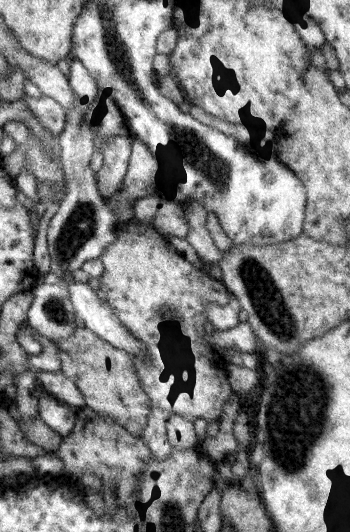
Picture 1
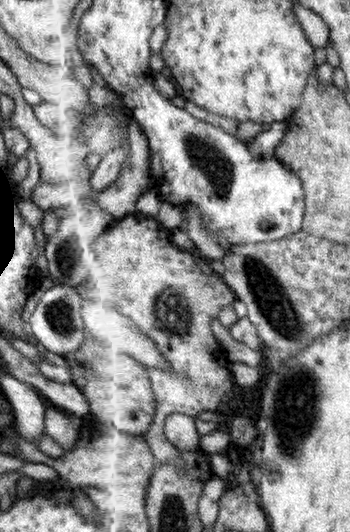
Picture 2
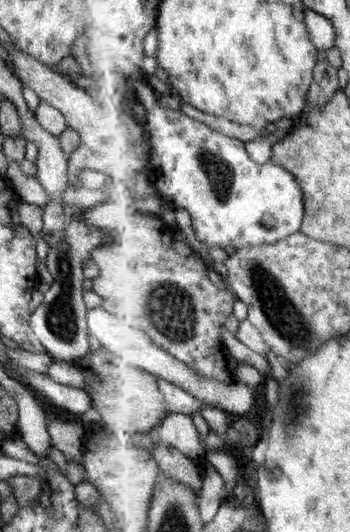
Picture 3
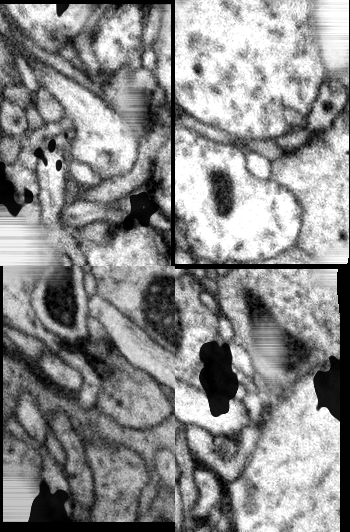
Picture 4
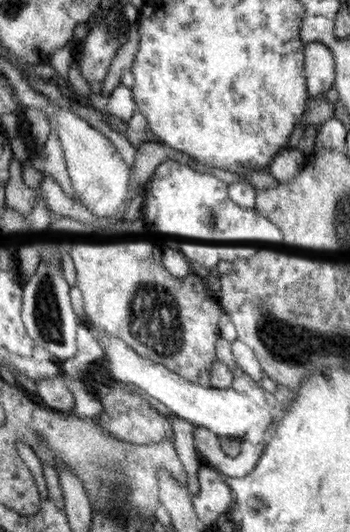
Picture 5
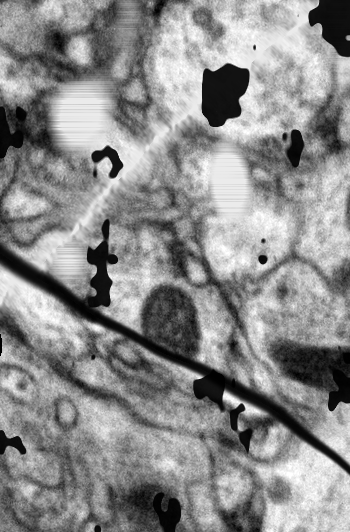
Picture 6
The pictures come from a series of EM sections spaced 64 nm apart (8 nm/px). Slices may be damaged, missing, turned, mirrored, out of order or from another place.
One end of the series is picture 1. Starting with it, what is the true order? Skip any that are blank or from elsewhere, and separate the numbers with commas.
1, 2, 3, 4, 5, 6

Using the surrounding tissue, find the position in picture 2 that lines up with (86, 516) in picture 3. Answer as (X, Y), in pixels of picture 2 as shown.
(86, 515)

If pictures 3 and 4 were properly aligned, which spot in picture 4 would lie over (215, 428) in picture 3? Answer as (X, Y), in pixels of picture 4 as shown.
(195, 442)

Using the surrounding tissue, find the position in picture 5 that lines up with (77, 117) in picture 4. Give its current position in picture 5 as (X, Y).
(63, 145)

